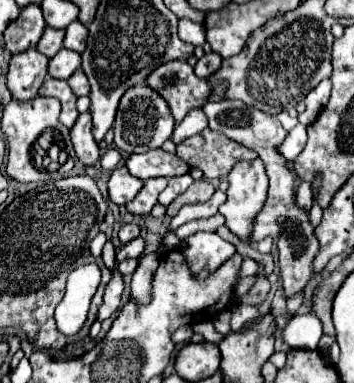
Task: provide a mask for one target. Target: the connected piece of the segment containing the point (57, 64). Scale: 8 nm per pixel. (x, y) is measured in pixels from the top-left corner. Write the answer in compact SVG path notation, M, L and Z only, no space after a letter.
M62 48L54 58L50 58L48 74L58 80L68 80L80 68L80 54Z

